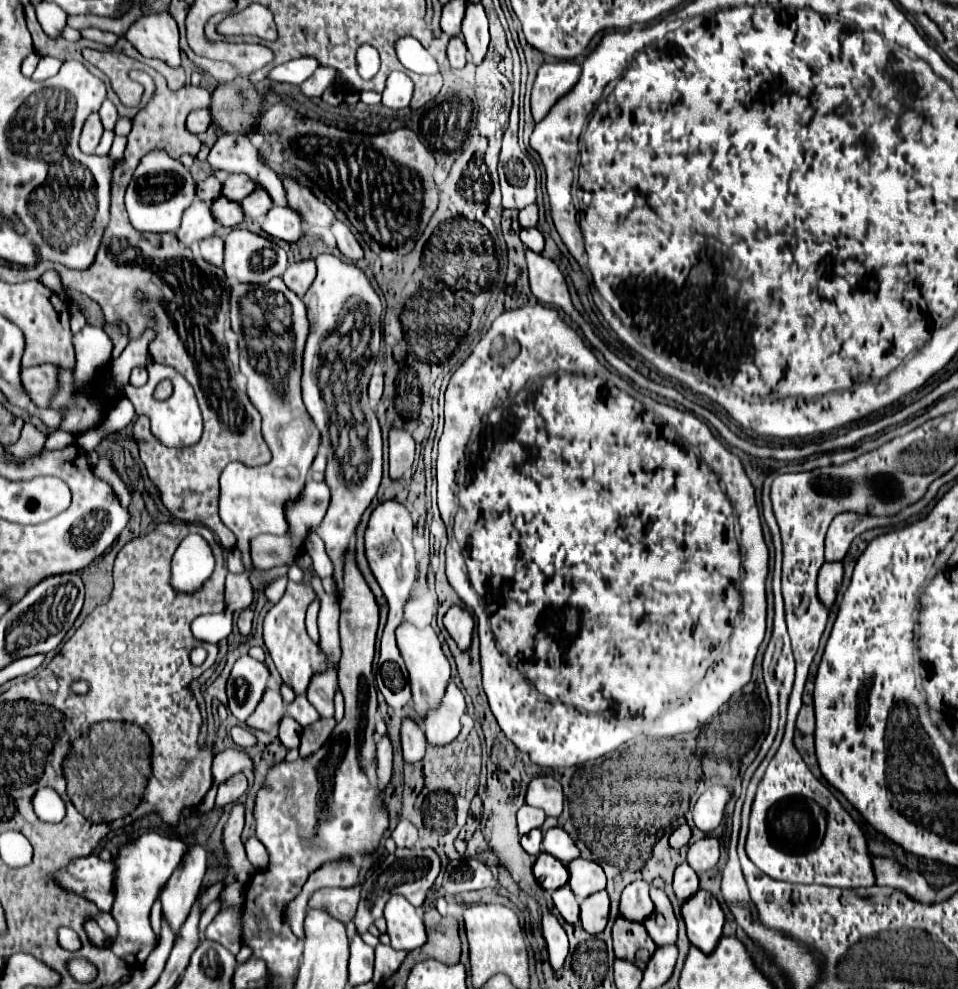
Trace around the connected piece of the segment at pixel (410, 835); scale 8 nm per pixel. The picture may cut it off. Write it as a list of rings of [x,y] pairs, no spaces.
[[[400,819],[398,827],[392,831],[392,839],[398,847],[414,847],[414,843],[418,841],[418,831],[408,819]]]

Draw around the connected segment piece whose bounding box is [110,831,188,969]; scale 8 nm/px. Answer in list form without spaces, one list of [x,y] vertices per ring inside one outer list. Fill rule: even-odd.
[[[146,831],[136,839],[118,847],[118,855],[112,859],[116,865],[116,893],[112,903],[112,917],[118,923],[118,935],[114,937],[111,951],[126,961],[130,969],[144,965],[146,957],[156,945],[156,935],[150,925],[150,907],[162,891],[164,883],[172,875],[172,871],[180,865],[184,853],[188,851],[188,843],[178,837],[168,837],[156,831]]]

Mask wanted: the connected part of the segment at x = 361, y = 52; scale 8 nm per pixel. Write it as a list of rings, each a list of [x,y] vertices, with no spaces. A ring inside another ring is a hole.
[[[362,45],[356,53],[356,67],[358,67],[358,75],[368,81],[372,79],[378,69],[380,69],[380,57],[378,57],[378,51],[370,45]]]

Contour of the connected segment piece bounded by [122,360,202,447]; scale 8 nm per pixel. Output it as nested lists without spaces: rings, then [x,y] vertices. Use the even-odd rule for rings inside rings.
[[[148,361],[146,369],[148,371],[146,385],[134,387],[134,385],[126,383],[122,395],[126,399],[130,399],[130,403],[136,407],[136,411],[140,411],[140,413],[144,413],[144,415],[150,417],[152,433],[158,439],[162,439],[164,445],[168,445],[168,447],[186,447],[186,445],[194,445],[196,441],[200,441],[200,435],[202,435],[202,415],[200,415],[200,409],[198,409],[194,391],[188,385],[188,381],[176,369],[172,369],[168,365],[160,365],[156,361]],[[164,379],[170,379],[172,381],[174,391],[172,391],[172,395],[168,399],[158,401],[158,399],[154,399],[154,389]]]

